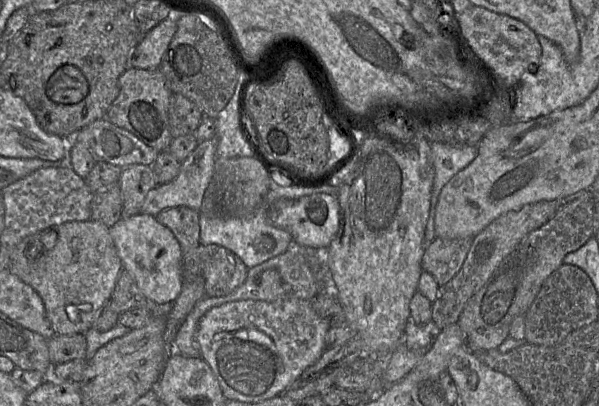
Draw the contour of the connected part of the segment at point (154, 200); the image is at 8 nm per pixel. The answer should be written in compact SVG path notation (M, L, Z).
M218 136L199 142L193 152L182 162L180 171L176 178L169 183L158 185L148 192L141 207L140 213L156 216L165 209L185 206L197 211L200 210L205 192L211 184Z

